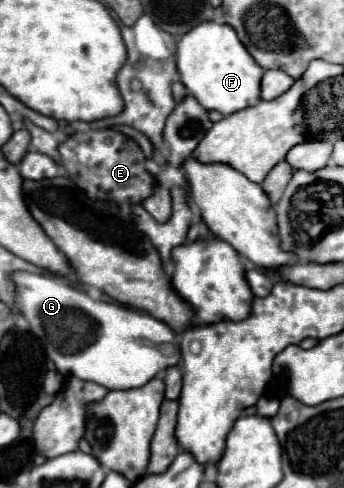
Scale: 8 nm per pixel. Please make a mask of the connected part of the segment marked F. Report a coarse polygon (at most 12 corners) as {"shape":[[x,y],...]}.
{"shape":[[208,20],[176,44],[180,82],[228,116],[260,100],[264,70]]}

